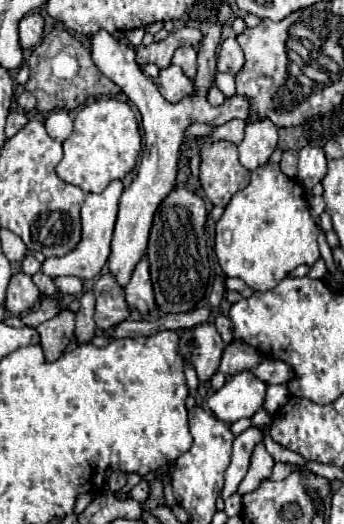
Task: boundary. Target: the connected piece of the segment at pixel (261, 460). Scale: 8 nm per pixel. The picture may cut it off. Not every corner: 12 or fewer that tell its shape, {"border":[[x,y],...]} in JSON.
{"border":[[257,444],[239,494],[253,492],[271,476],[273,458]]}

